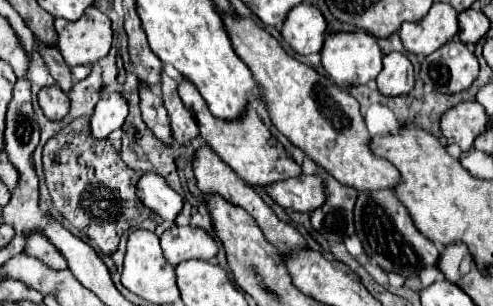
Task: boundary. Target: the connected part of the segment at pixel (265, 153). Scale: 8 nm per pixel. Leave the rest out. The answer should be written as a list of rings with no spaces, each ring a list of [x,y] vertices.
[[[181,80],[181,84],[179,84],[179,96],[181,96],[183,104],[187,106],[187,110],[191,110],[191,114],[195,116],[195,122],[199,126],[201,138],[249,186],[253,186],[253,188],[259,188],[259,186],[265,188],[265,186],[269,186],[273,182],[287,180],[287,178],[293,178],[293,176],[301,174],[301,166],[285,152],[285,148],[281,146],[281,142],[277,142],[277,138],[271,136],[271,132],[267,130],[267,126],[261,122],[261,118],[257,116],[257,112],[253,108],[249,108],[249,112],[241,120],[223,122],[223,120],[215,118],[209,112],[203,96],[195,90],[195,86],[189,80]]]

